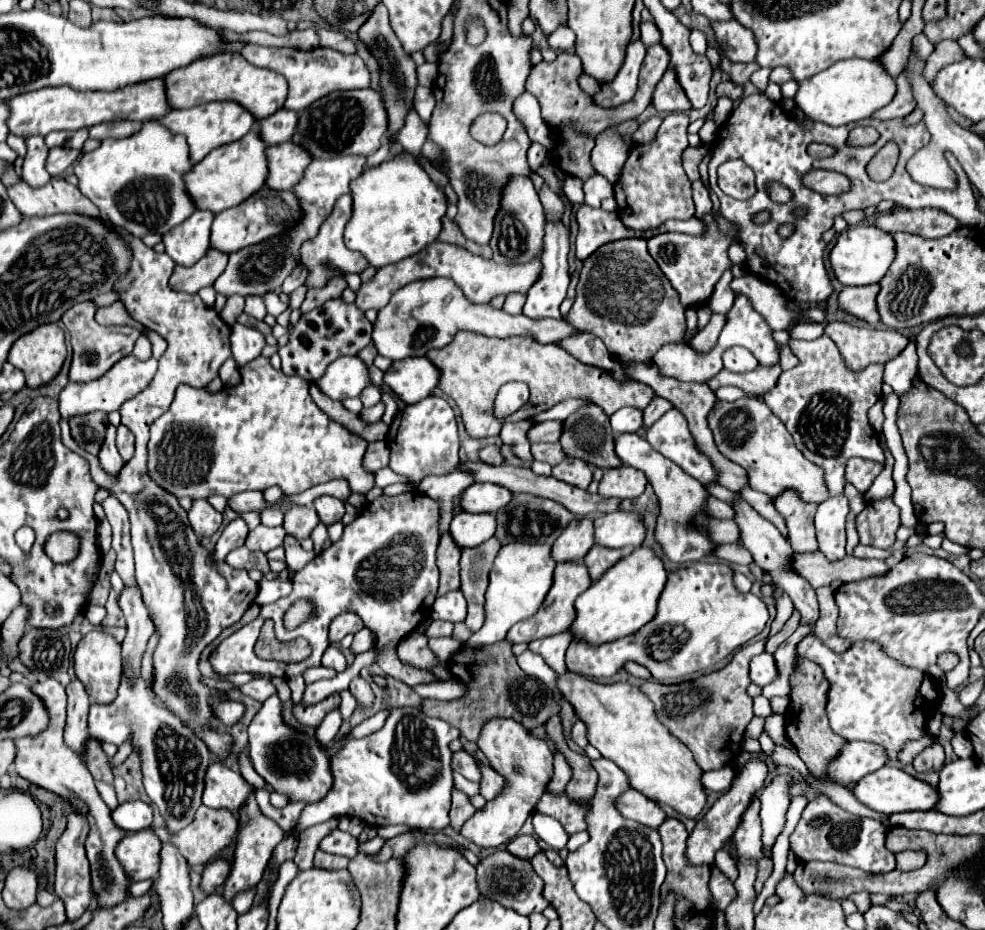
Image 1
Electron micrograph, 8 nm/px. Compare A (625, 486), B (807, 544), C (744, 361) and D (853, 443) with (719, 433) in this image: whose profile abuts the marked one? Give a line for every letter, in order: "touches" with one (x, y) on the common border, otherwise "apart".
A: apart
B: touches (798, 494)
C: apart
D: touches (797, 447)

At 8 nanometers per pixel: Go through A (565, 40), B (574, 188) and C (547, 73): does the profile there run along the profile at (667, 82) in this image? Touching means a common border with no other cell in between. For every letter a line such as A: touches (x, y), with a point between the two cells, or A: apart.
A: apart
B: apart
C: touches (656, 85)

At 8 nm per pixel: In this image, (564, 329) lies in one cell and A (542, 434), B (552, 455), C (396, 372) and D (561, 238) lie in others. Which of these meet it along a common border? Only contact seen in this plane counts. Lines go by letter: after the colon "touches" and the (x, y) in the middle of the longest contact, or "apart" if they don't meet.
A: apart
B: apart
C: touches (409, 358)
D: touches (540, 318)

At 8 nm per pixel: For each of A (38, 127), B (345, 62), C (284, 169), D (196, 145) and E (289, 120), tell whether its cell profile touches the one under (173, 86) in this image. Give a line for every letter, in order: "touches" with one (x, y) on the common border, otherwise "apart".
A: touches (165, 94)
B: touches (269, 69)
C: apart
D: touches (219, 100)
E: touches (269, 115)

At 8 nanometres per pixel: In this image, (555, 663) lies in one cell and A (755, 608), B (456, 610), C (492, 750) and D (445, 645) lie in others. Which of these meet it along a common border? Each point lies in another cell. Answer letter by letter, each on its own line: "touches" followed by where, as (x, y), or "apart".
A: touches (565, 654)
B: apart
C: apart
D: apart

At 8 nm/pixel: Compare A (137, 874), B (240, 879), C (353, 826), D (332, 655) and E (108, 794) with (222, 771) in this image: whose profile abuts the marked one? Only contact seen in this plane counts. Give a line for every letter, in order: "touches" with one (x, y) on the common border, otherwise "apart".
A: apart
B: touches (245, 801)
C: apart
D: apart
E: apart

